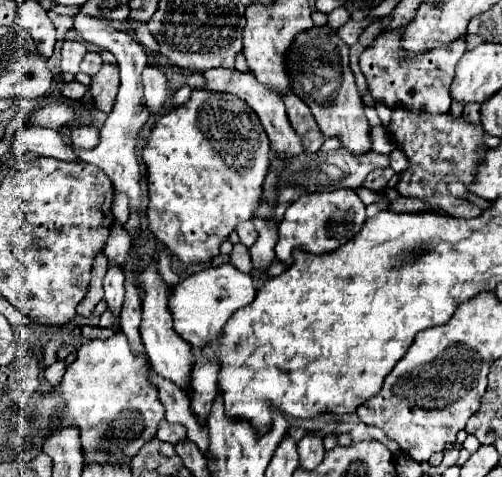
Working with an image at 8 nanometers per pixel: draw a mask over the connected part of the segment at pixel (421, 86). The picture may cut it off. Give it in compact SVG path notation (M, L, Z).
M402 30L396 32L384 32L380 34L370 48L366 48L360 56L360 68L366 76L368 92L372 94L376 104L384 104L388 108L394 108L394 104L402 104L404 108L410 108L412 112L424 110L426 114L444 114L450 110L450 82L454 78L454 68L462 54L466 52L464 38L456 40L454 44L446 48L438 48L426 54L420 54L418 58L410 62L398 60L398 50L402 42Z

